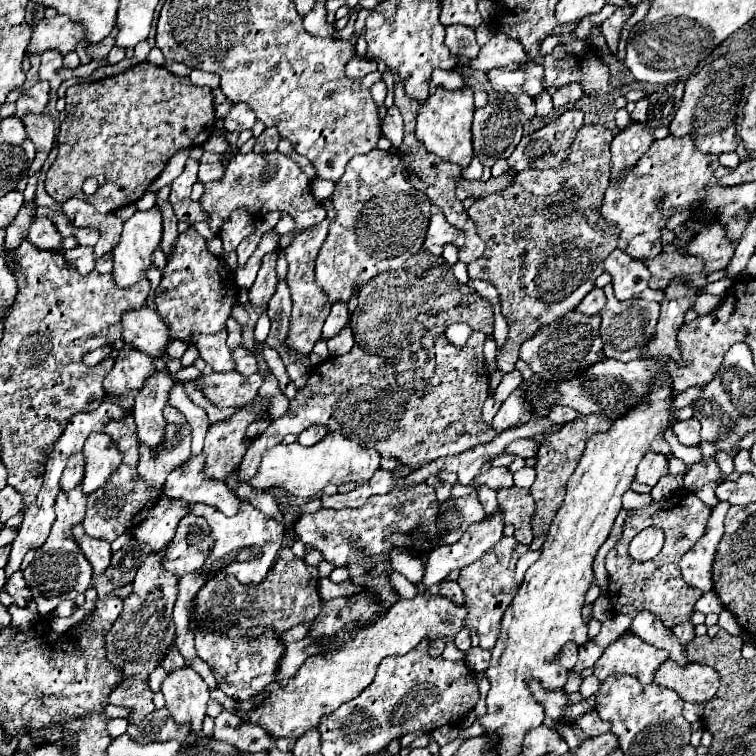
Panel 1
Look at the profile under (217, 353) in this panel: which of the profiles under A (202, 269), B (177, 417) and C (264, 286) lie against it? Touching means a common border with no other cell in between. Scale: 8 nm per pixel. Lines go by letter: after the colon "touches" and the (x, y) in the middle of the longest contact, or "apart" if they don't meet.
A: touches (207, 334)
B: apart
C: apart

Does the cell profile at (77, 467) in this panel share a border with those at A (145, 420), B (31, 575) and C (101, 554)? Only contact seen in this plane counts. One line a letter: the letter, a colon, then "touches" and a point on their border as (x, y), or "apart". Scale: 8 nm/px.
A: apart
B: touches (72, 487)
C: apart

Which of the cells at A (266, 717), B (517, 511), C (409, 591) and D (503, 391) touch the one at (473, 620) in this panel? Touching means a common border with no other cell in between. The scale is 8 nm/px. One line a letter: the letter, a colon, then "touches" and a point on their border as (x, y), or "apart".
A: touches (465, 616)
B: touches (520, 541)
C: apart
D: apart

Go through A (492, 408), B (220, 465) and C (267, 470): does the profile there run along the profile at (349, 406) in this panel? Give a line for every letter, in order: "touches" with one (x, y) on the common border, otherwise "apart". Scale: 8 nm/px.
A: touches (482, 409)
B: touches (244, 454)
C: touches (356, 443)

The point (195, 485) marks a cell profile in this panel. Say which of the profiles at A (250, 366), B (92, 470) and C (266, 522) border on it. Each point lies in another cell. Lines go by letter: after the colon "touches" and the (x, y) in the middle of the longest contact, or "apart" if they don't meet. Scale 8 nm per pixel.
A: apart
B: apart
C: touches (212, 506)

